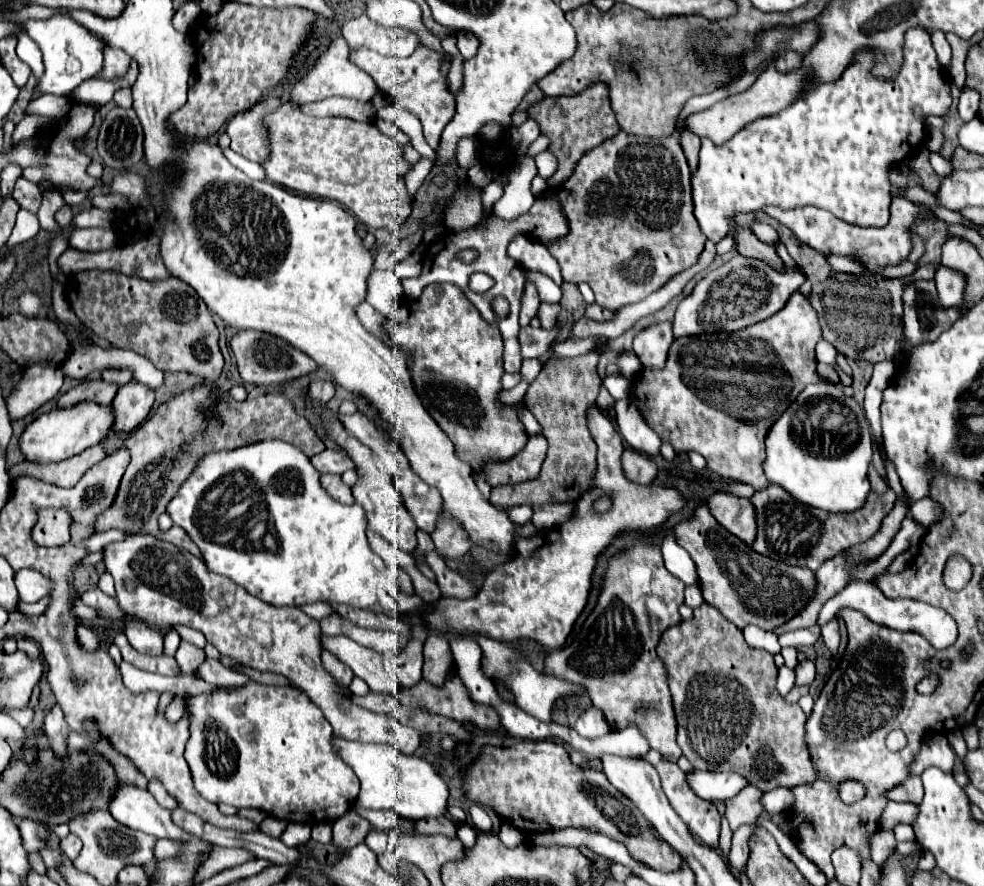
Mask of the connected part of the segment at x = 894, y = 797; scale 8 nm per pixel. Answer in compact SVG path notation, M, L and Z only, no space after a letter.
M909 777L901 785L893 787L887 791L889 801L899 801L899 803L915 803L919 805L919 799L923 799L923 785L919 777Z

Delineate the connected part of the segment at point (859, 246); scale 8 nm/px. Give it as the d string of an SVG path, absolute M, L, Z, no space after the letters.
M895 197L891 203L891 219L887 223L887 227L843 227L843 221L837 219L835 215L831 215L829 211L823 211L819 207L795 207L791 211L783 211L779 207L763 207L763 211L777 219L779 223L787 225L803 243L821 249L821 251L829 251L833 255L857 255L863 265L873 273L877 267L885 267L885 265L897 265L901 261L907 259L909 251L911 251L911 241L909 241L909 227L915 223L917 217L927 217L929 209L923 205L915 205L905 197Z

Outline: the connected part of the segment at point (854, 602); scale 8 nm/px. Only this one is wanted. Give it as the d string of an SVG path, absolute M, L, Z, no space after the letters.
M867 581L867 583L849 583L843 591L839 591L835 597L831 597L817 619L817 625L825 625L829 619L833 619L837 615L837 611L841 607L851 607L857 609L861 613L865 613L869 619L873 619L875 623L887 625L891 629L899 629L899 631L917 631L921 633L935 649L947 649L955 643L957 639L957 623L955 619L945 613L943 609L937 609L933 605L921 603L921 601L913 601L913 599L887 599L875 585L875 581Z

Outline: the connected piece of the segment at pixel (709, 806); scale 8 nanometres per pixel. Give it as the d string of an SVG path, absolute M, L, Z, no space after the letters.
M649 751L649 753L643 755L641 759L645 759L647 763L651 763L651 765L657 769L657 773L659 773L659 777L661 777L663 791L665 791L665 795L667 795L671 807L673 807L675 813L687 823L687 827L691 829L691 833L693 833L695 837L699 837L703 843L707 843L709 847L717 847L717 841L719 841L719 811L717 811L717 807L715 807L713 803L709 803L709 801L699 799L699 797L691 791L691 787L689 787L685 775L683 775L683 771L677 767L677 763L671 763L671 761L667 761L667 759L663 759L663 755L659 755L657 751Z

